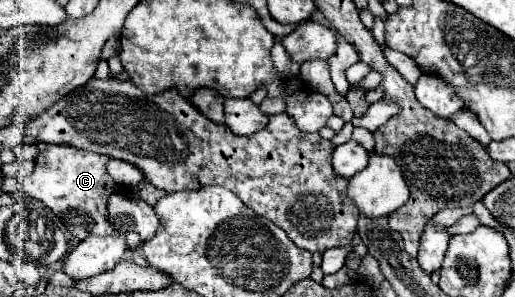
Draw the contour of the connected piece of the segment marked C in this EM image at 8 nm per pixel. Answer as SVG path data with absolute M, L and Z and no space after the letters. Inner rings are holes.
M40 142L37 146L40 153L36 159L34 172L22 182L24 192L30 198L44 202L56 216L60 216L68 232L78 240L84 240L88 236L120 234L108 222L106 202L110 194L124 192L124 188L122 186L116 188L116 182L110 176L106 176L108 156L78 150L74 146L62 146L62 144ZM52 166L60 166L60 172L58 168L52 168Z

